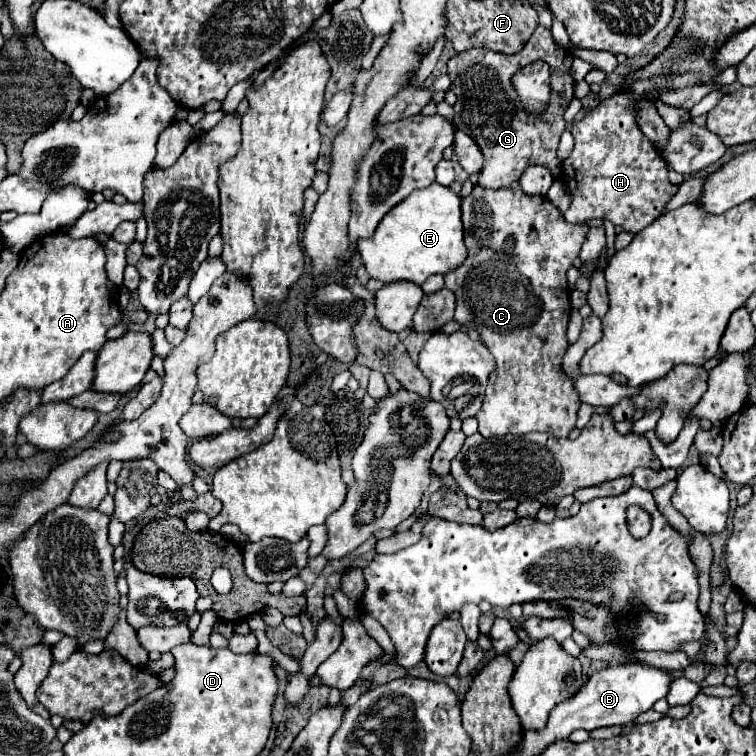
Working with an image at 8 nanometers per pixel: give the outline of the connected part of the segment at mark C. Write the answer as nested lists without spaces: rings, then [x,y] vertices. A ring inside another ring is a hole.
[[[519,182],[499,190],[475,184],[473,192],[461,198],[461,212],[469,254],[461,268],[445,276],[445,286],[457,298],[453,320],[477,330],[481,342],[497,360],[497,372],[489,378],[485,402],[477,414],[479,434],[489,438],[503,434],[523,436],[529,432],[547,432],[565,438],[575,428],[581,404],[571,380],[561,370],[563,354],[569,348],[565,336],[571,314],[567,270],[579,256],[589,226],[563,222],[561,212],[547,198],[525,194]]]

